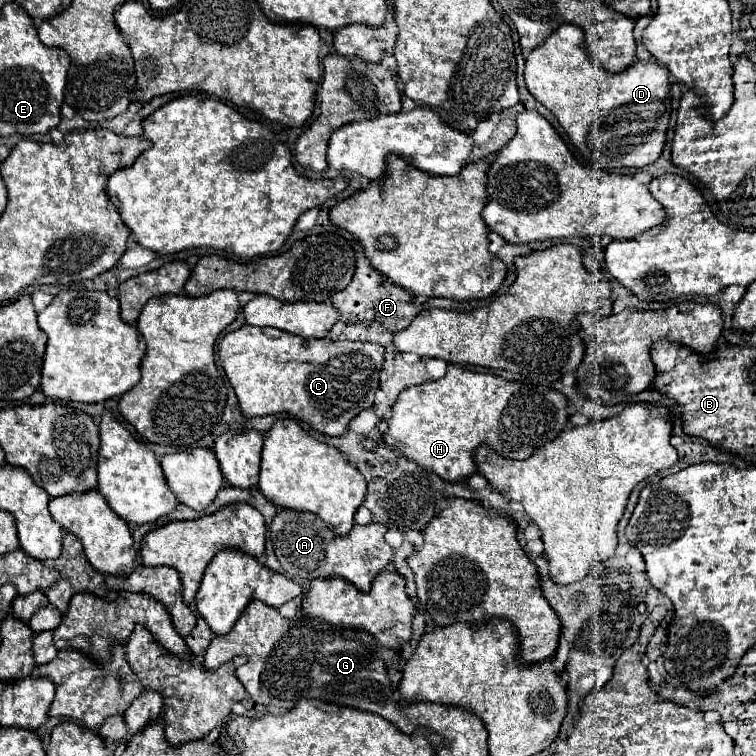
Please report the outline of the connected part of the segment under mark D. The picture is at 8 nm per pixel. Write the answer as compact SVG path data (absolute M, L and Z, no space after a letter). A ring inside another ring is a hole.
M576 24L558 26L536 50L526 56L524 80L528 92L544 104L570 136L580 154L600 168L642 168L660 158L672 114L670 72L662 62L632 62L622 72L606 72L584 42L584 30Z

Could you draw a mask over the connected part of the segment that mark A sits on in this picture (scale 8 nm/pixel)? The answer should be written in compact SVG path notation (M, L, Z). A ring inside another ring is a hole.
M282 508L272 524L270 524L270 540L274 544L274 552L282 568L294 580L314 580L320 576L338 576L352 582L360 592L368 592L374 576L384 570L392 562L392 546L384 540L386 534L384 524L368 524L368 526L354 526L350 534L338 536L334 534L328 524L306 510L292 510Z

